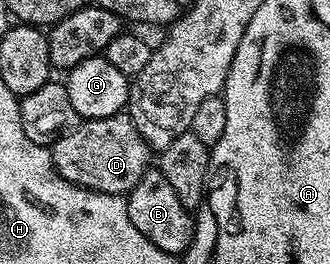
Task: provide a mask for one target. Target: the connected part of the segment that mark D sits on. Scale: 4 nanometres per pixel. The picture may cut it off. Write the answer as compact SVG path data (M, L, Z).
M126 112L114 113L96 121L84 120L69 135L57 138L50 146L50 151L55 170L69 184L98 193L130 193L133 187L137 187L137 179L147 173L153 161L153 151L145 139L141 139Z

